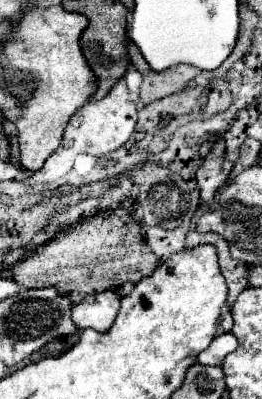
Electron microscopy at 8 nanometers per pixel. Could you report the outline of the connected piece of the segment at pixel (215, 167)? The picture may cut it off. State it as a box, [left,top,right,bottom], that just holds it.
[197,138,233,202]

